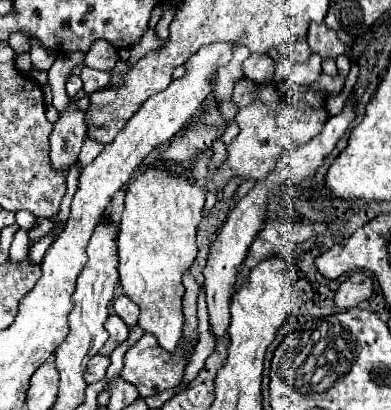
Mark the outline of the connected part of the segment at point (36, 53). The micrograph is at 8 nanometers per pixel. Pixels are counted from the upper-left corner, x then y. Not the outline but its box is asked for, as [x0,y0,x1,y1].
[30,38,56,72]

